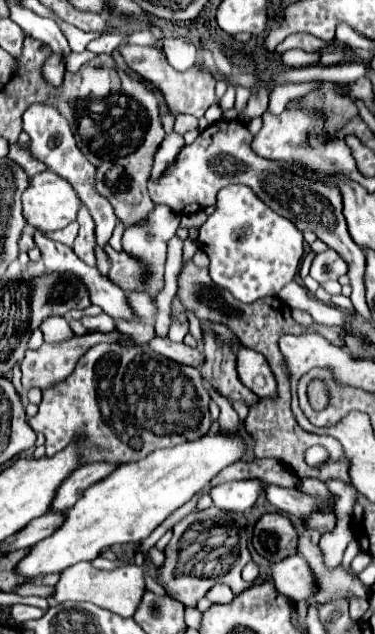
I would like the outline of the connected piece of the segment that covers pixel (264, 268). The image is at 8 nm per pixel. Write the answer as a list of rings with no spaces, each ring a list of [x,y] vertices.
[[[228,185],[218,191],[214,213],[200,227],[198,241],[210,257],[212,281],[242,303],[278,295],[296,277],[304,255],[304,239],[296,225],[274,213],[246,185]]]

